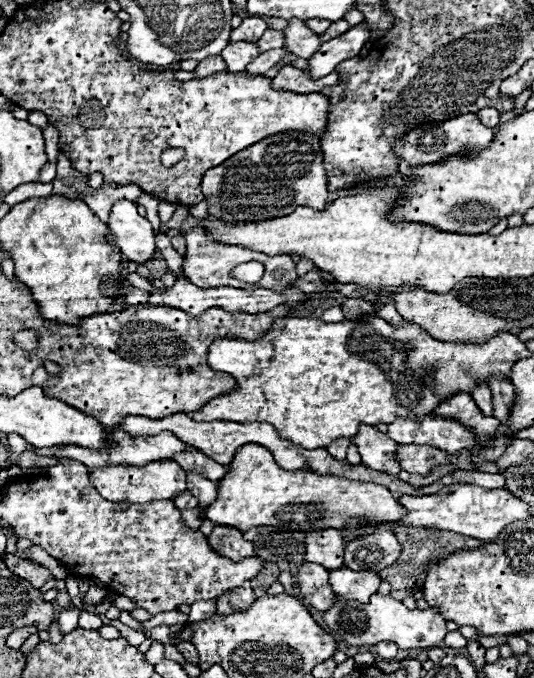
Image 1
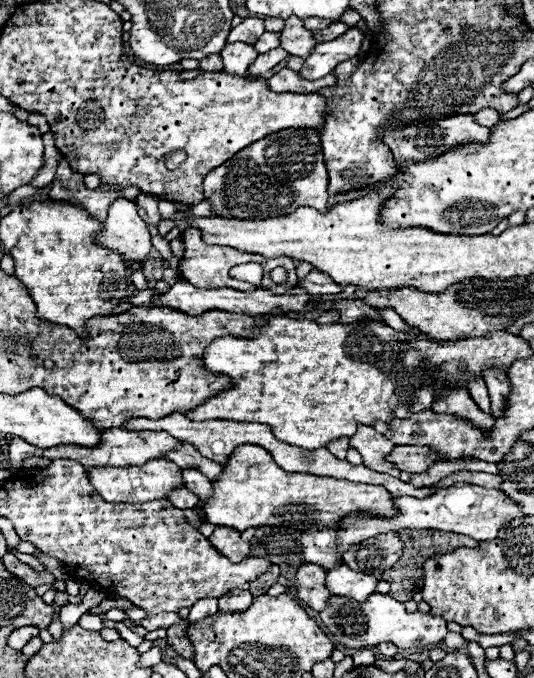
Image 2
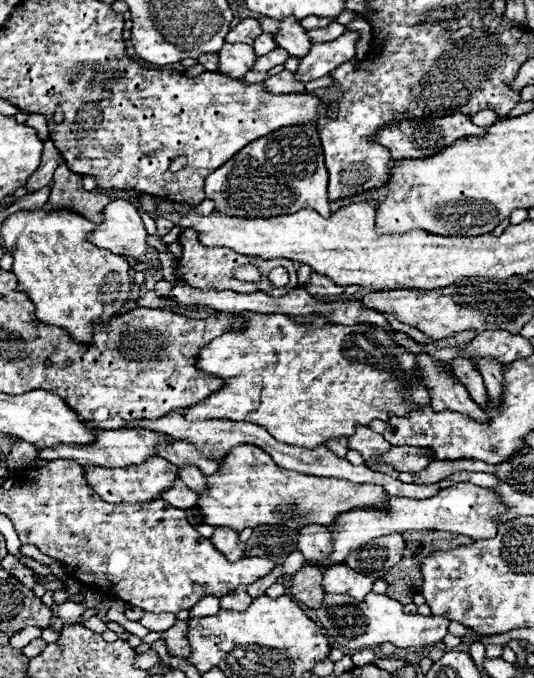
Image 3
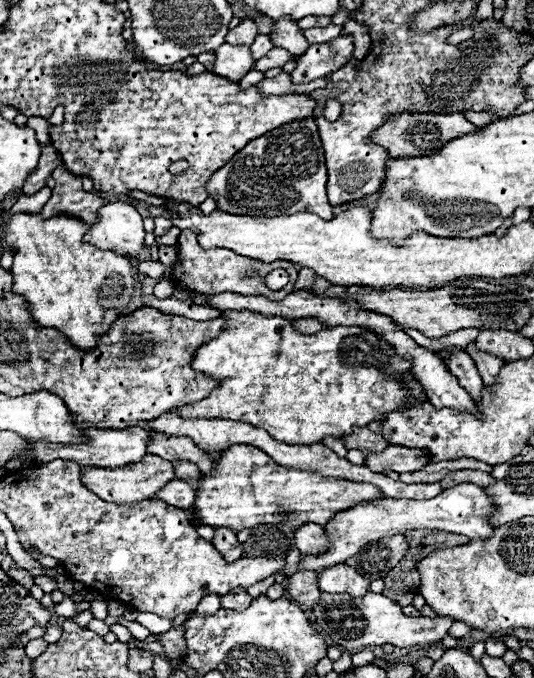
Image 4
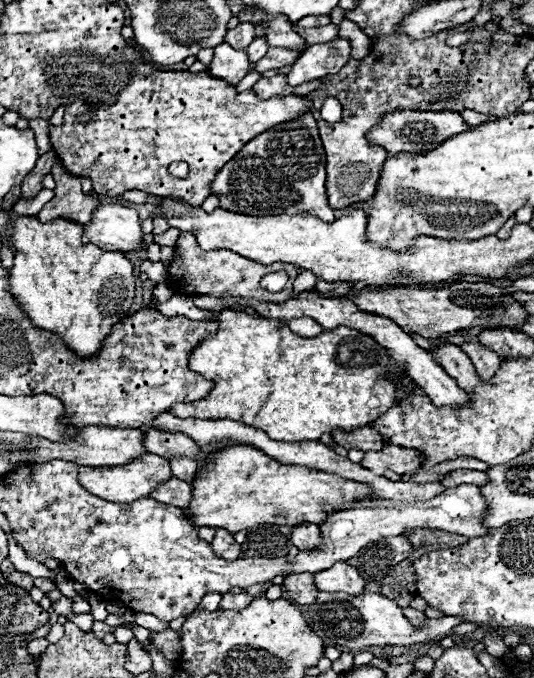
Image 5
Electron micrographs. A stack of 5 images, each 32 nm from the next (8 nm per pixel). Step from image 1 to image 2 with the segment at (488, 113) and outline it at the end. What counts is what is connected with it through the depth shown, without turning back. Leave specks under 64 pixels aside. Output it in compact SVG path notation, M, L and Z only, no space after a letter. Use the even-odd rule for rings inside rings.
M484 108L480 112L476 112L476 120L482 124L482 126L496 126L500 122L500 114L494 110L494 108Z

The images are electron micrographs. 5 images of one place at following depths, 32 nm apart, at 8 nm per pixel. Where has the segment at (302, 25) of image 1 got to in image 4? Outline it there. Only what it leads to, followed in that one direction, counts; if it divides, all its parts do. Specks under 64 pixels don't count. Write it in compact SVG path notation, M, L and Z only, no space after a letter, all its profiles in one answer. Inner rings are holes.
M280 18L280 20L276 20L274 32L270 32L270 40L274 42L274 46L284 48L284 50L288 50L294 56L306 54L306 50L310 46L306 36L298 28L296 20L292 20L292 18Z

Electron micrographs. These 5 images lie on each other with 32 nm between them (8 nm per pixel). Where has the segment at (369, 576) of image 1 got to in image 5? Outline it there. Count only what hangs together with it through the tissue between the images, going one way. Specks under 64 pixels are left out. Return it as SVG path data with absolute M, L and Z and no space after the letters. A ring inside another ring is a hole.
M338 562L332 566L332 570L322 570L314 576L314 582L318 590L324 592L346 592L352 596L358 596L364 592L364 586L368 584L352 566Z

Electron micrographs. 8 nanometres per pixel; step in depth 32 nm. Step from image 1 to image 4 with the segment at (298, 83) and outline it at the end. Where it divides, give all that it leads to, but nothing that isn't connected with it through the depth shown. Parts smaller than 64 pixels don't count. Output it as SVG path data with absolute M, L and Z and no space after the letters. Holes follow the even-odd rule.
M280 72L274 78L264 78L262 82L258 82L260 92L264 94L310 94L318 88L326 88L330 80L328 78L318 78L316 82L308 82L308 84L292 84L292 78L288 72Z

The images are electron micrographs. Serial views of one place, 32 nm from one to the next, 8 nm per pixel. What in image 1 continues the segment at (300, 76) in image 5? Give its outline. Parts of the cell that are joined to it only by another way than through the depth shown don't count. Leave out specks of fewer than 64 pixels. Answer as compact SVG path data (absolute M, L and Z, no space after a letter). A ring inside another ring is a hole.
M362 22L354 28L350 28L348 32L344 32L340 38L334 38L330 42L324 42L320 46L320 50L308 60L308 72L316 78L322 78L326 74L330 74L340 62L358 56L360 48L366 44L366 40L370 38L370 24Z

